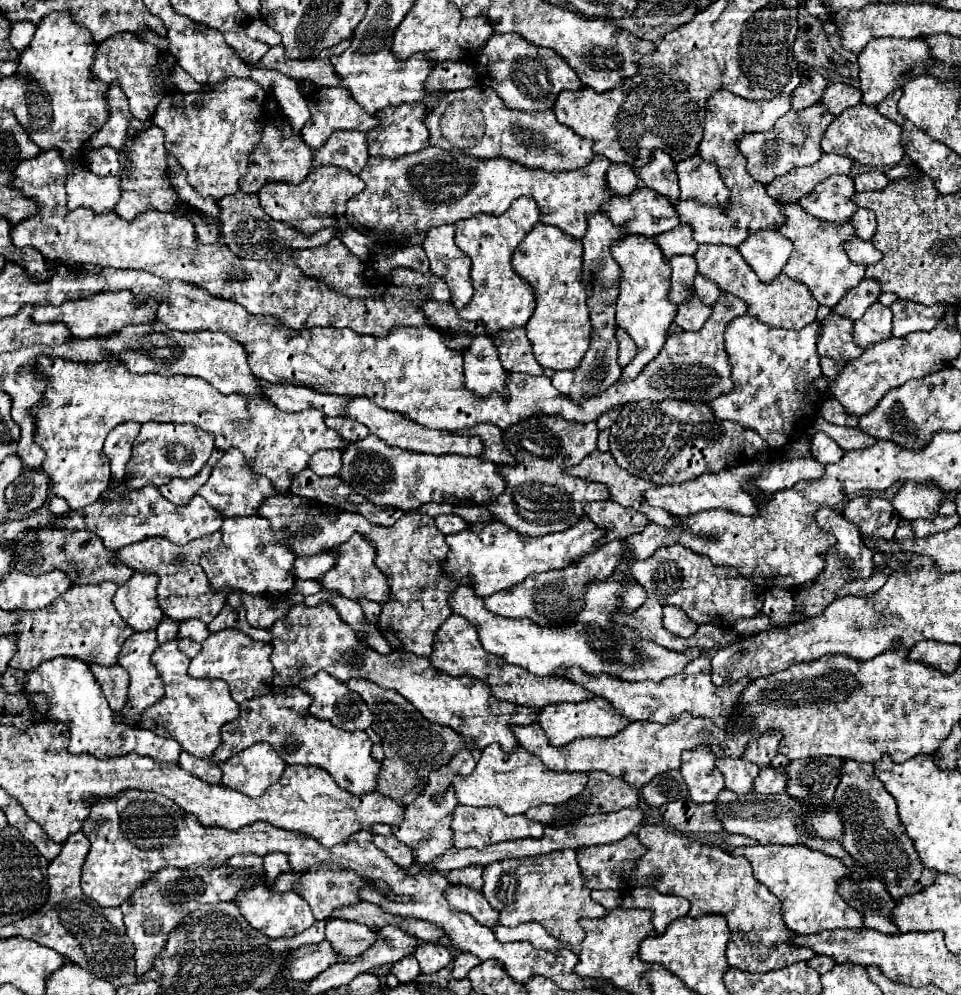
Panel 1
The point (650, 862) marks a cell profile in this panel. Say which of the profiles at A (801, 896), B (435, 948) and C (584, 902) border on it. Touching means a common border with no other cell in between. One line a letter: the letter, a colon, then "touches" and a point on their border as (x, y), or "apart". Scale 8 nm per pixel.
A: touches (764, 886)
B: apart
C: apart

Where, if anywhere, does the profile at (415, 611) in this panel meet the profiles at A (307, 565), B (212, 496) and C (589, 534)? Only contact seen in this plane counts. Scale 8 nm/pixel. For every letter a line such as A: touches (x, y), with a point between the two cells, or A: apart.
A: touches (313, 553)
B: touches (265, 502)
C: touches (444, 559)

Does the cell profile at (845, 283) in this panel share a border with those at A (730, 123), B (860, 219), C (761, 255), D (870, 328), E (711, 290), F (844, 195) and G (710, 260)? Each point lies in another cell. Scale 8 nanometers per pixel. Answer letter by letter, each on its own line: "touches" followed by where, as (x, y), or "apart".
A: touches (784, 215)
B: touches (853, 228)
C: touches (791, 244)
D: apart
E: apart
F: touches (821, 219)
G: touches (804, 285)

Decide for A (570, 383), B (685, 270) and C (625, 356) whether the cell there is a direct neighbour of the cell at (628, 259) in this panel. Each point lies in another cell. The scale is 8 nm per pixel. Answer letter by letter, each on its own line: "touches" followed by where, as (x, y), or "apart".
A: touches (618, 278)
B: touches (670, 284)
C: touches (634, 343)

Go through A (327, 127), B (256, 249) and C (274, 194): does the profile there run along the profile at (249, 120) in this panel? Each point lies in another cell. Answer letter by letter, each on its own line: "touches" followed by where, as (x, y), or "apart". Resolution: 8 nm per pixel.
A: apart
B: touches (228, 195)
C: apart

